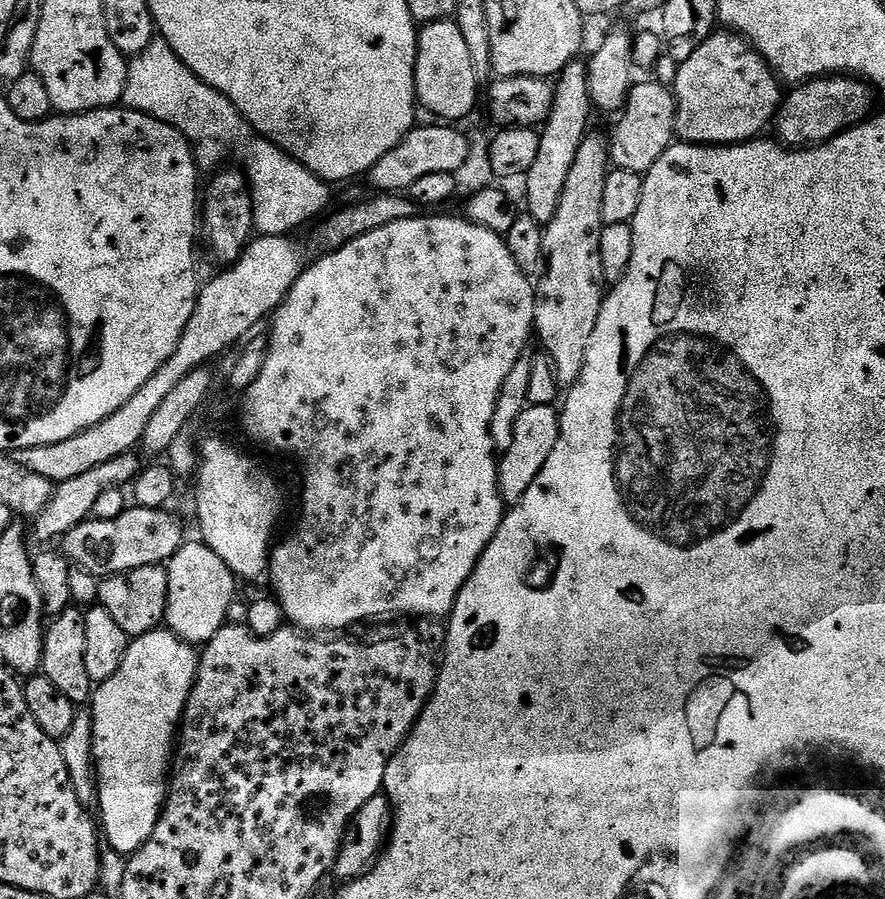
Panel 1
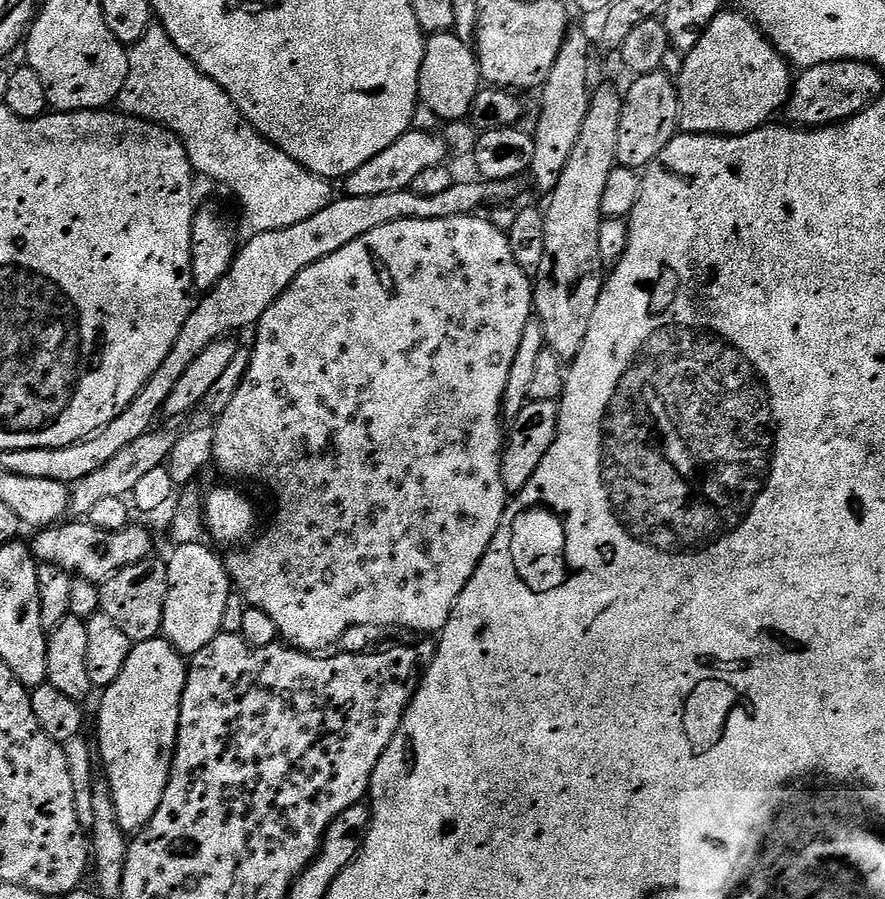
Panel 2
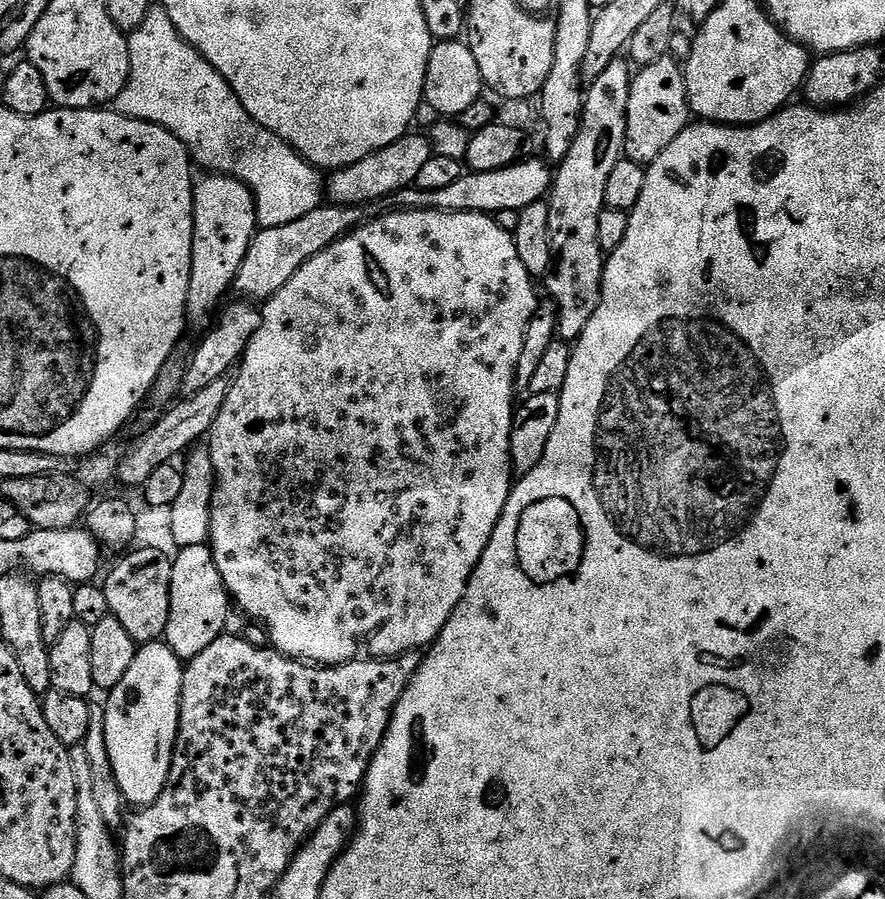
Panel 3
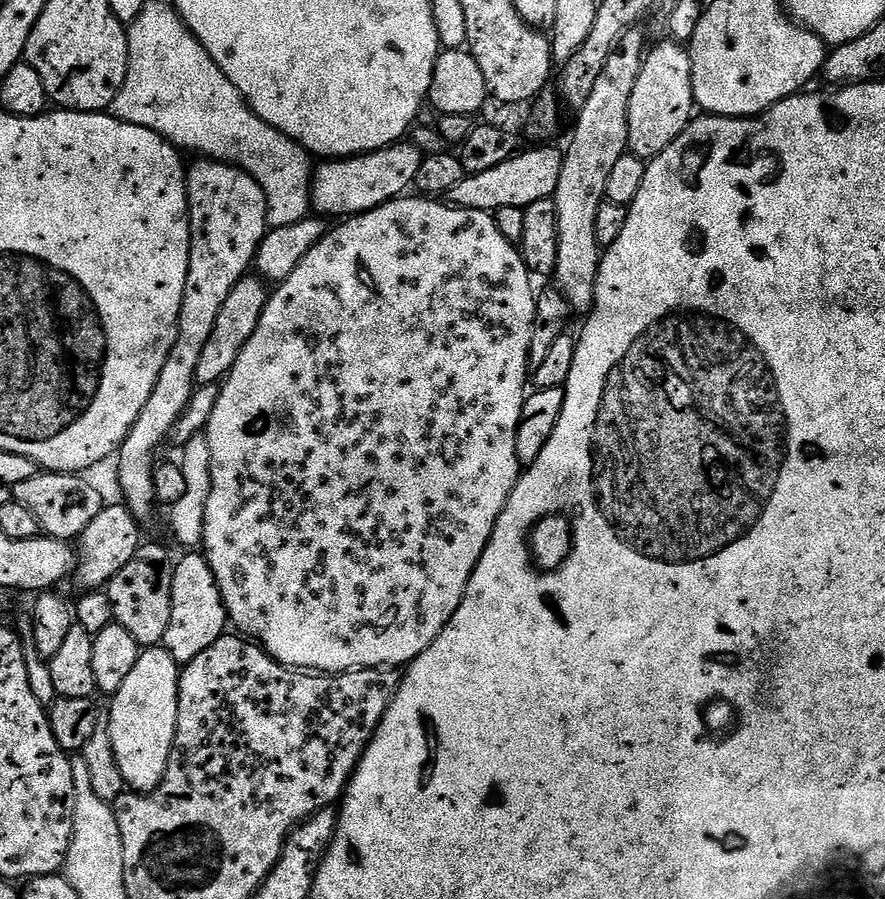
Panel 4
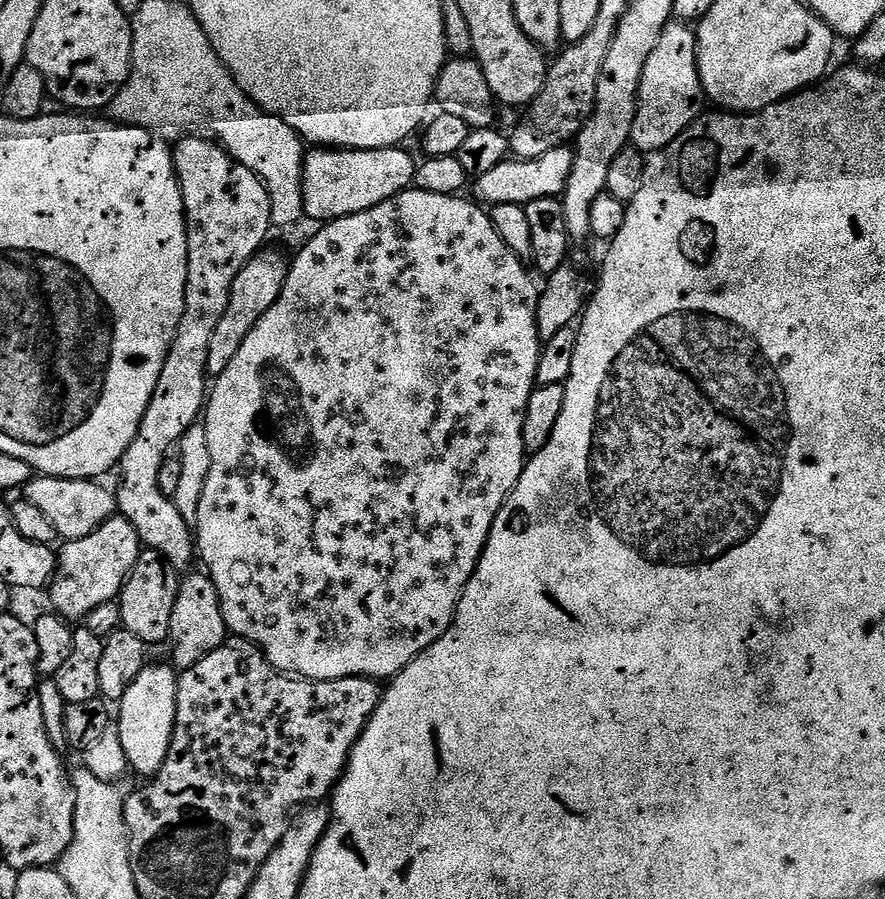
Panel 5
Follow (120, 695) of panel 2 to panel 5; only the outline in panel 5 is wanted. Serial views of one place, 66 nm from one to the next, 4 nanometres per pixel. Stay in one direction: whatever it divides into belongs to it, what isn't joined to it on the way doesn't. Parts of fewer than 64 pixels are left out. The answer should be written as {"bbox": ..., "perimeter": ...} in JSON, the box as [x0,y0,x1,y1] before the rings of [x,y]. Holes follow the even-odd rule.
{"bbox":[118,664,177,778],"perimeter":[[[154,664],[146,666],[142,674],[138,674],[134,682],[130,682],[130,690],[126,690],[126,694],[118,701],[118,723],[128,767],[132,772],[136,771],[138,775],[144,776],[143,778],[155,776],[166,762],[176,717],[177,673],[171,667],[168,669]]]}

